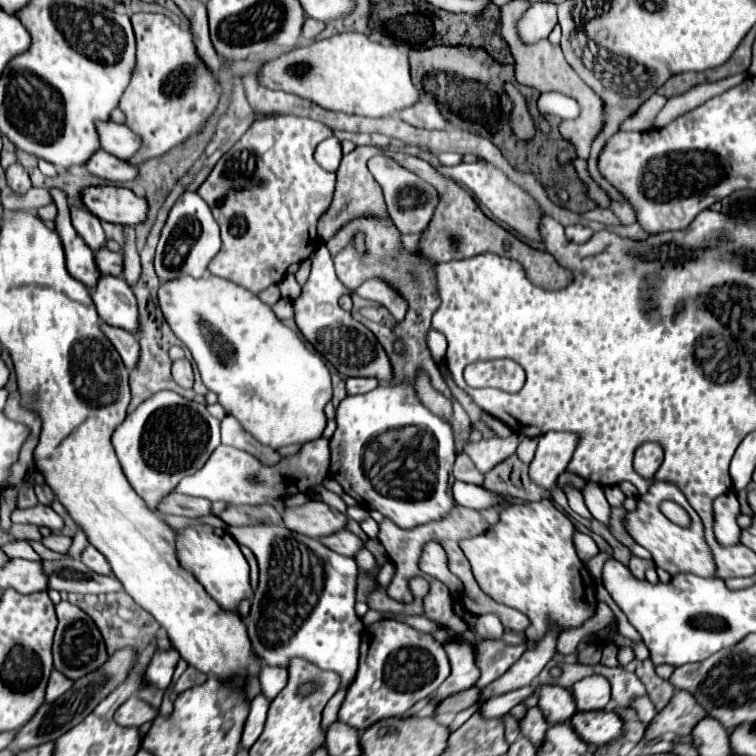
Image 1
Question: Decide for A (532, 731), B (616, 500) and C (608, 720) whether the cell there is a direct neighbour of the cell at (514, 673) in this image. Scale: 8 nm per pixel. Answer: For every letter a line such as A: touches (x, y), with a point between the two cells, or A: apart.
A: apart
B: apart
C: apart

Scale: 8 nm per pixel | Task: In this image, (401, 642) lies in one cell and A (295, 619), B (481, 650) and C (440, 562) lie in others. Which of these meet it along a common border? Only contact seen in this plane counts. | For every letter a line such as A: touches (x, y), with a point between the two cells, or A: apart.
A: touches (358, 655)
B: apart
C: apart

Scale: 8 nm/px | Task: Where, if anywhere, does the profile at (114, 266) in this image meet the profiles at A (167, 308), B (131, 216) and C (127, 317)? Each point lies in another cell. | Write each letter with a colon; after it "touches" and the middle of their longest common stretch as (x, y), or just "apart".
A: apart
B: apart
C: touches (111, 274)

